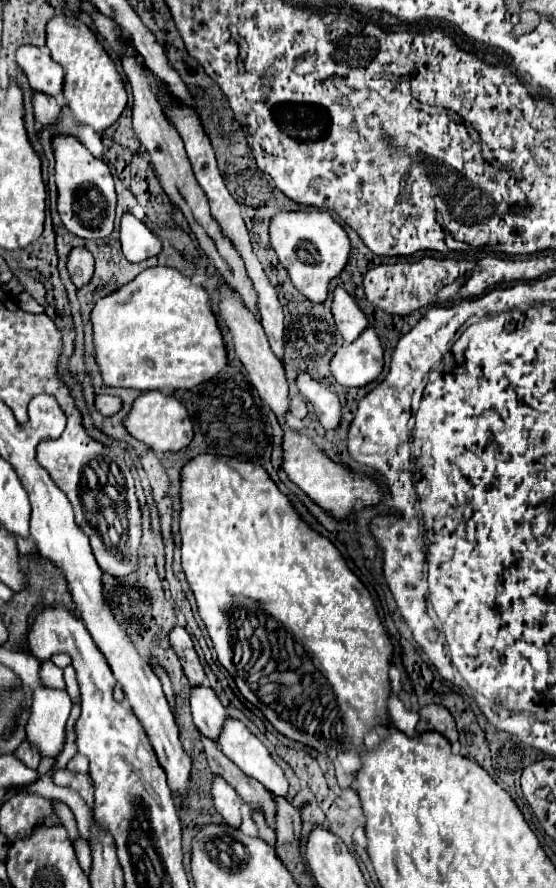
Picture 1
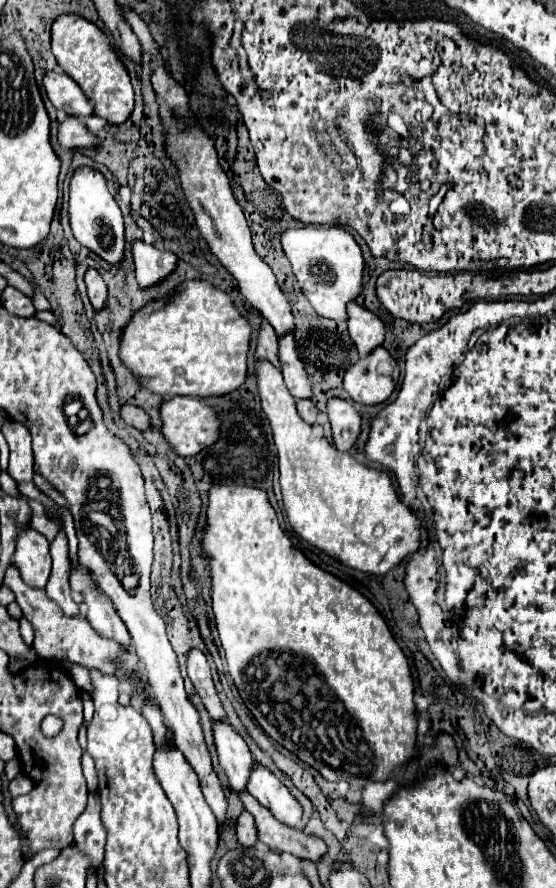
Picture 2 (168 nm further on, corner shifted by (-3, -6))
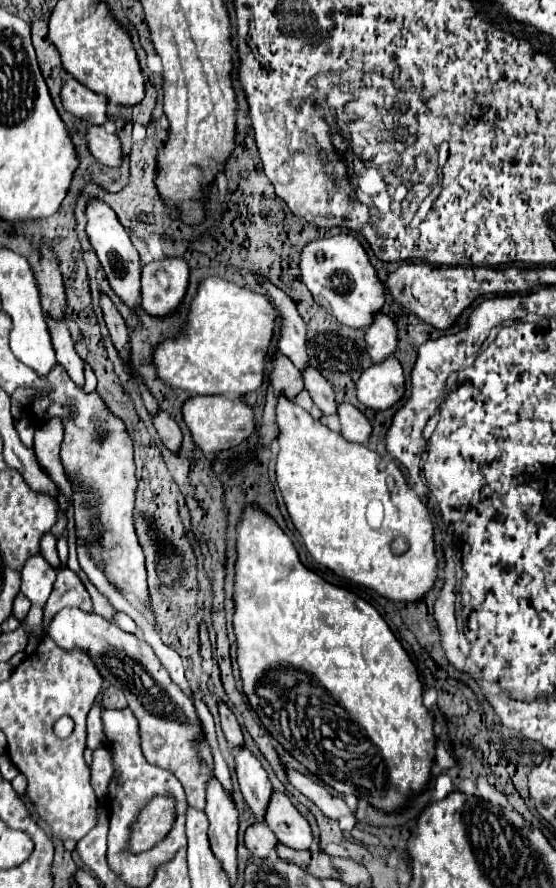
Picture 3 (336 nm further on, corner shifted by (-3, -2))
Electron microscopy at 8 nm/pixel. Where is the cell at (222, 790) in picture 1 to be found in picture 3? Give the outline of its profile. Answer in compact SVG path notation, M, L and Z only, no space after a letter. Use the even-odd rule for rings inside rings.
M253 822L247 830L245 830L245 846L249 848L249 852L253 856L259 858L267 858L267 854L275 848L277 838L275 834L267 828L265 822Z

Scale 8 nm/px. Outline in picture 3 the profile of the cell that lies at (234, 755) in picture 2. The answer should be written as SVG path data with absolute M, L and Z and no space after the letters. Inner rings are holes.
M245 746L235 748L235 772L237 772L237 780L245 802L249 804L249 808L257 818L263 818L265 804L273 788L271 788L271 782L267 780L267 772L263 770L261 762Z

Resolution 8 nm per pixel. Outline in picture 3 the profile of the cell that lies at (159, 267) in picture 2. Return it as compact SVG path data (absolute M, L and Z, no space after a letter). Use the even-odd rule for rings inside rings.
M183 258L153 260L141 270L141 306L151 316L171 314L185 296L189 266Z

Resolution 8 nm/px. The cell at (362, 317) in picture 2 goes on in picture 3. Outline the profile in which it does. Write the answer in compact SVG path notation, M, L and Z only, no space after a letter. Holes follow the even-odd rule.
M375 312L373 322L365 328L365 342L373 362L379 362L391 356L397 346L397 328L393 320L383 312Z

